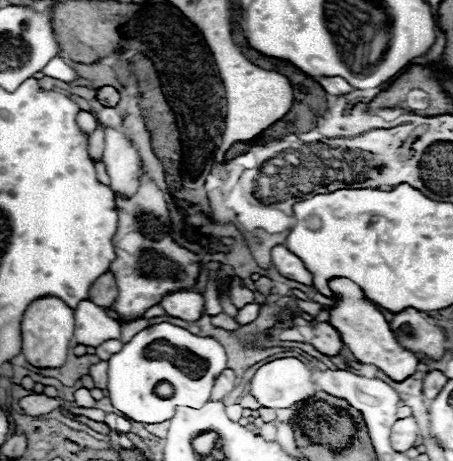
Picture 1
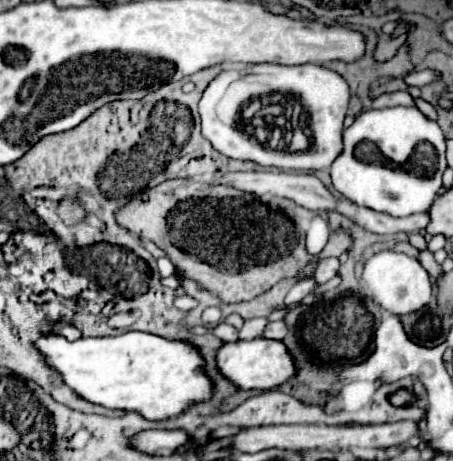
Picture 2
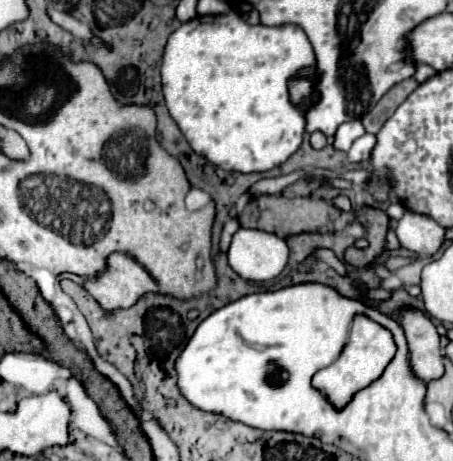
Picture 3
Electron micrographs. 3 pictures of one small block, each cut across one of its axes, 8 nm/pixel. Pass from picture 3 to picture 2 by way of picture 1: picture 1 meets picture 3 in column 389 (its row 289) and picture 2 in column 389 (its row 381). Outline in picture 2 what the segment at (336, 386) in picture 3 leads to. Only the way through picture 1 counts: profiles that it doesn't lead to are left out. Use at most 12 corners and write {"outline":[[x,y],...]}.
{"outline":[[400,388],[388,396],[396,408],[408,408],[416,396],[408,388]]}

